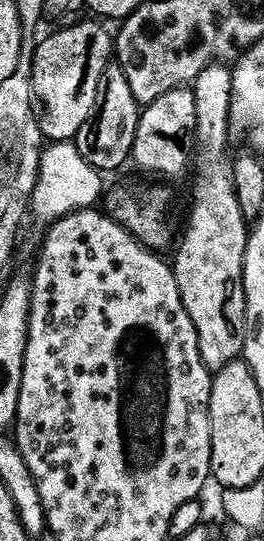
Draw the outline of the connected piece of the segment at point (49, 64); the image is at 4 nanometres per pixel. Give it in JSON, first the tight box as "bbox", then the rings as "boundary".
{"bbox":[31,23,113,141],"boundary":[[[79,23],[71,28],[60,27],[55,30],[47,42],[37,45],[34,52],[34,65],[31,78],[38,99],[43,99],[47,107],[47,124],[42,125],[41,132],[48,141],[74,141],[79,133],[86,129],[95,115],[101,99],[101,89],[109,67],[109,59],[113,56],[113,36],[102,32],[95,24]]]}

